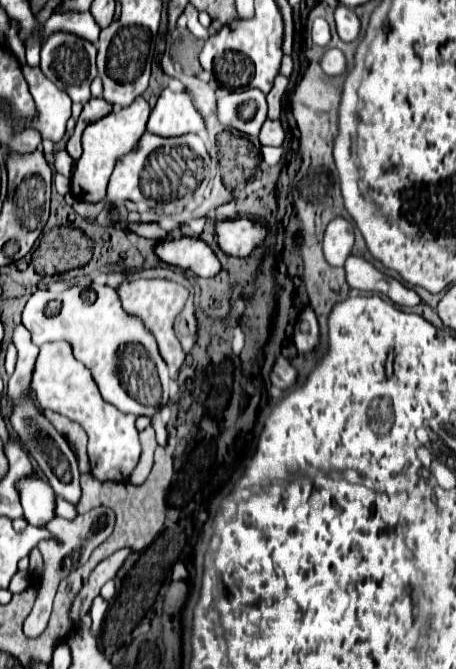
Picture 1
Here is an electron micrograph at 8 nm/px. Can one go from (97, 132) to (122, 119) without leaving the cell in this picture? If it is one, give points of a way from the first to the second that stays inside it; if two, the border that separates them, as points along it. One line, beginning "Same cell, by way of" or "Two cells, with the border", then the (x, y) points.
Same cell, by way of (110, 126)

